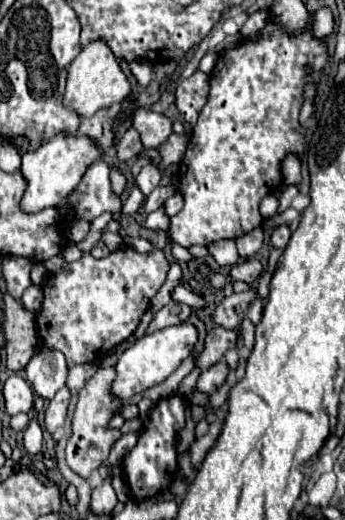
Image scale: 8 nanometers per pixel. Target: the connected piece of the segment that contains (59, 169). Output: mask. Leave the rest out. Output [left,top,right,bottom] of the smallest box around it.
[19,134,101,214]

